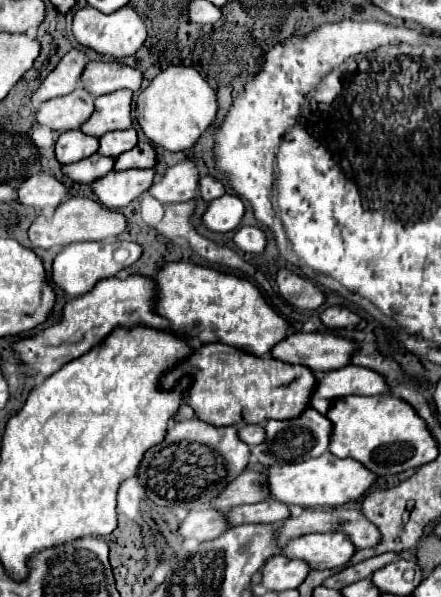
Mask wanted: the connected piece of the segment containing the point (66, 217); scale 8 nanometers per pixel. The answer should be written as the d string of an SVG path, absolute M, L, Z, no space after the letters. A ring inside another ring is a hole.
M71 197L63 201L53 215L41 215L31 225L31 243L33 247L55 247L55 245L69 245L75 241L103 241L103 239L117 239L127 227L127 219L123 213L103 207L99 201L89 197Z

